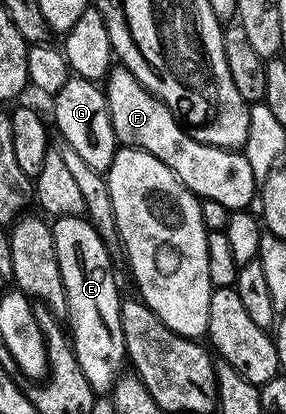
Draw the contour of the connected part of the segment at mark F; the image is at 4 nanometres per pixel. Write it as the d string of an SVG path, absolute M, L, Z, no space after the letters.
M116 66L109 71L106 95L117 141L125 148L141 148L154 154L158 162L166 162L166 166L170 166L177 178L201 201L213 200L229 210L244 210L251 200L257 199L258 183L243 151L215 148L195 140L176 115L150 94L130 70Z

